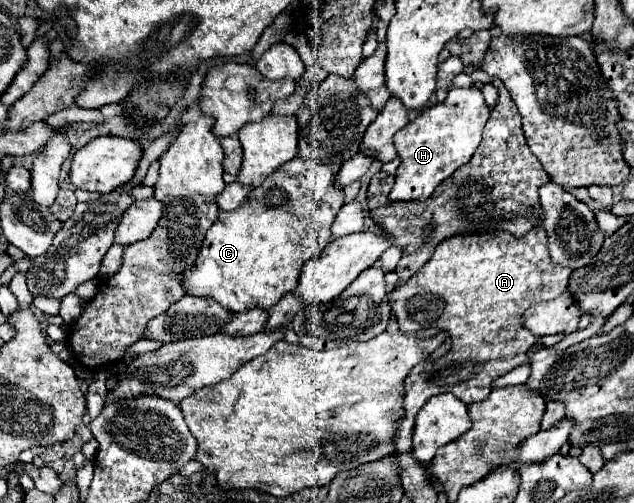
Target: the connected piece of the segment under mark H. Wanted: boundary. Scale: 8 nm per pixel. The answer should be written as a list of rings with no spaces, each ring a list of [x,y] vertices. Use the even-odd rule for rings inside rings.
[[[450,89],[444,103],[428,107],[404,129],[400,129],[394,135],[400,165],[396,169],[396,183],[390,191],[390,201],[426,201],[432,191],[446,177],[450,177],[450,173],[470,161],[480,145],[488,115],[490,109],[486,107],[480,89]]]

